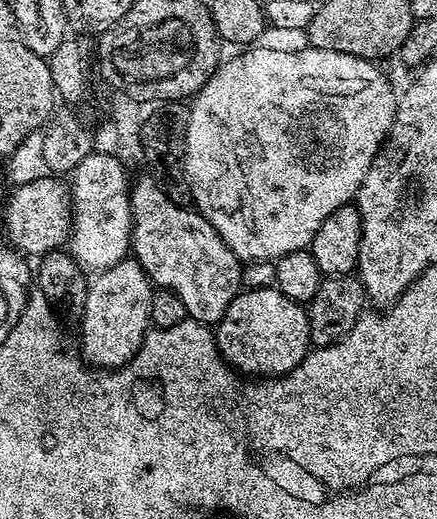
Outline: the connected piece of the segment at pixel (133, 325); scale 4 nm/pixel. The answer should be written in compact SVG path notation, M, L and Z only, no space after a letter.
M126 257L122 263L100 272L89 284L83 300L85 320L81 323L83 355L94 368L124 367L137 356L142 341L150 330L149 310L155 290L141 264Z

